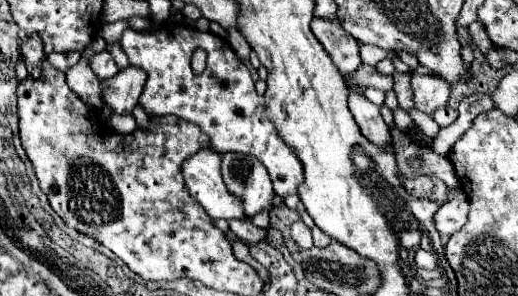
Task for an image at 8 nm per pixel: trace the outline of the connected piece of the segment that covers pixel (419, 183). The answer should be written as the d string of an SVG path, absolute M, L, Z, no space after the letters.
M419 175L415 179L405 179L401 177L405 189L411 193L411 195L417 195L417 197L427 197L427 193L431 193L433 189L433 181L429 175Z

